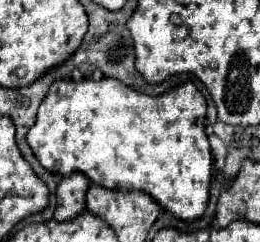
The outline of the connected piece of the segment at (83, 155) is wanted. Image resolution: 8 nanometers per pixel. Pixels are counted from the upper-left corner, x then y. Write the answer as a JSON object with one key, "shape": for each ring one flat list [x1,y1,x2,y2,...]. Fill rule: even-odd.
{"shape":[[83,79,83,81,55,81,45,97,45,101,39,107,37,113,37,121,35,125,29,129,27,133,27,143,33,149,35,157,39,159,39,163,51,171,51,173,59,173,63,177,79,171,83,175,89,177,91,183,105,187,105,189,119,189,119,191,145,191,147,195,151,195,165,211,169,211,171,215,175,215,181,221,195,221,201,219,207,203,209,203,209,189,211,189,211,177,213,177,213,163,211,163,211,147,209,147,209,139,205,133,205,113,207,113,207,101,203,97,203,93,193,85,193,83,183,83,159,97,149,97,149,95,141,95,135,89,121,85,115,79,101,79,101,81,93,81,93,79]]}

